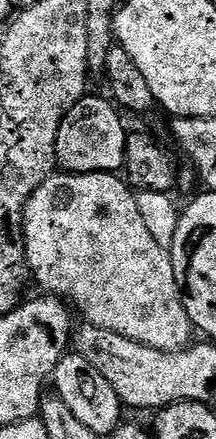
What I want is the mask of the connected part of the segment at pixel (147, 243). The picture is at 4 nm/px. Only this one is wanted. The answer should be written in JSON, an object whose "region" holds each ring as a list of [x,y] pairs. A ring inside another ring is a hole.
{"region":[[[60,171],[58,174],[48,176],[47,181],[31,196],[31,201],[27,203],[27,215],[23,218],[23,238],[27,241],[27,266],[33,280],[36,280],[44,288],[42,290],[44,293],[62,298],[68,305],[73,306],[78,315],[80,312],[84,316],[82,319],[86,323],[105,330],[113,330],[113,334],[121,334],[125,338],[136,340],[145,346],[153,346],[157,350],[177,352],[192,343],[193,325],[183,305],[183,289],[180,288],[175,277],[170,251],[162,248],[157,242],[157,238],[153,238],[153,234],[149,234],[149,229],[145,227],[145,222],[141,218],[141,210],[137,210],[135,197],[136,193],[133,191],[132,185],[122,175],[114,172]]]}

